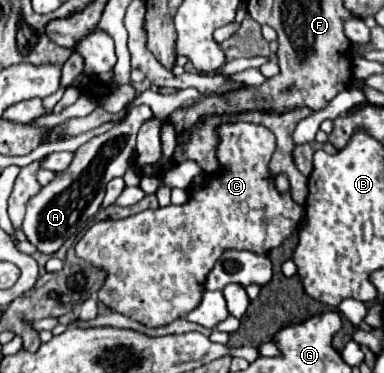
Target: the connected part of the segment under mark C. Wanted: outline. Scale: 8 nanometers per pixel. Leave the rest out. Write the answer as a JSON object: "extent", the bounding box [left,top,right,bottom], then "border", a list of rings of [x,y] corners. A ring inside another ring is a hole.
{"extent":[76,121,304,327],"border":[[[246,121],[220,123],[216,133],[220,139],[216,145],[220,171],[212,173],[210,181],[206,181],[202,189],[194,189],[184,205],[168,205],[154,211],[148,209],[120,221],[98,221],[90,225],[82,239],[76,243],[76,255],[80,259],[106,269],[108,273],[102,289],[98,291],[98,301],[108,309],[122,313],[146,327],[170,325],[174,319],[188,315],[200,305],[204,297],[206,275],[224,251],[238,249],[264,255],[278,247],[298,227],[298,221],[304,215],[304,207],[296,205],[290,193],[280,193],[274,185],[274,179],[270,177],[268,161],[276,149],[272,133],[262,125]]]}

